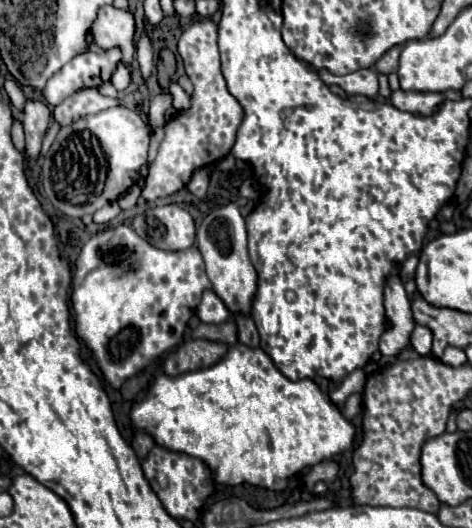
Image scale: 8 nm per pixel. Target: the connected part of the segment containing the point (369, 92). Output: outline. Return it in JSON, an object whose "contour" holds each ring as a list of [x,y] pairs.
{"contour":[[[361,69],[349,75],[331,75],[329,71],[319,71],[319,77],[327,85],[339,85],[347,95],[365,95],[365,97],[377,97],[379,95],[379,81],[375,69]]]}

